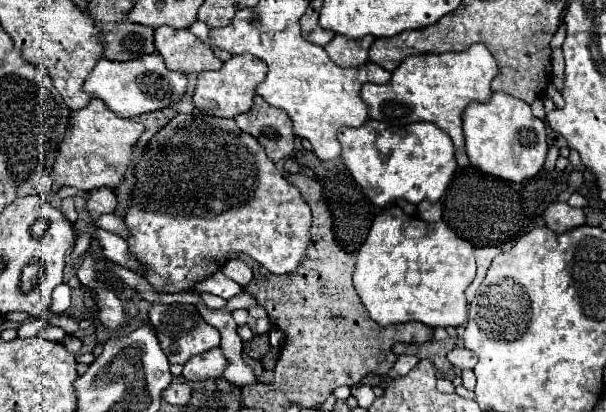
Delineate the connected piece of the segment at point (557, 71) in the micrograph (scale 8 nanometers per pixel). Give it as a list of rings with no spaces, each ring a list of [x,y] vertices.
[[[556,48],[552,52],[552,84],[558,92],[562,92],[562,84],[564,84],[564,56],[562,50]]]

